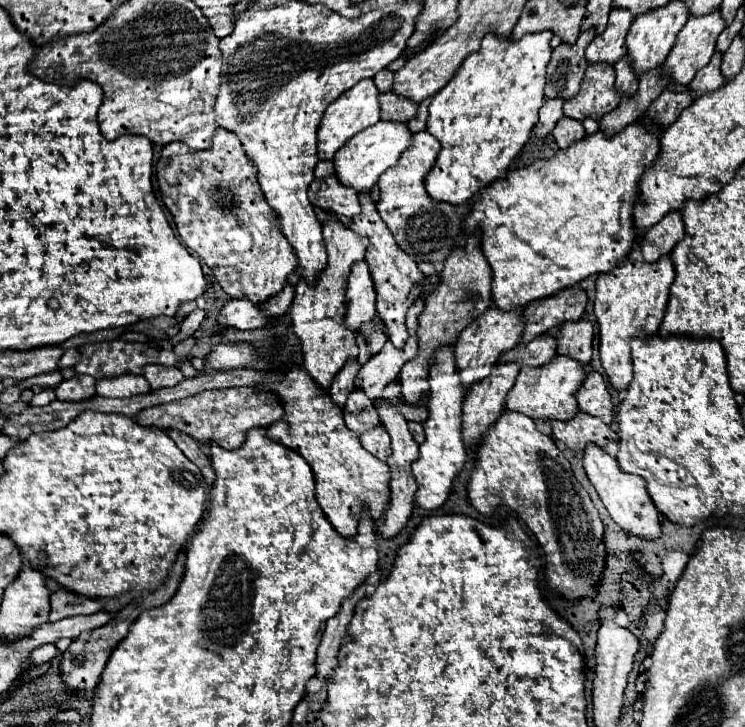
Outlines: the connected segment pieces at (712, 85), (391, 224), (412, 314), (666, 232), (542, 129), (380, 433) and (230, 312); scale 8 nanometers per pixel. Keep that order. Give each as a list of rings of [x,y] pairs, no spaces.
[[[715,51],[711,63],[707,67],[703,67],[701,71],[697,71],[695,79],[687,87],[689,91],[693,91],[693,99],[697,99],[699,95],[705,95],[709,91],[715,91],[717,87],[721,87],[725,83],[719,67],[721,67],[721,53]]]
[[[429,131],[415,133],[413,143],[405,149],[405,155],[401,155],[397,167],[389,167],[377,183],[381,193],[377,203],[379,215],[395,235],[399,247],[415,261],[431,261],[433,265],[441,265],[461,239],[461,219],[455,207],[433,201],[423,187],[423,179],[435,165],[437,153],[439,141]]]
[[[427,279],[427,289],[425,293],[415,301],[415,305],[409,309],[407,313],[407,327],[409,327],[409,339],[407,339],[407,345],[403,349],[397,349],[391,345],[391,341],[385,343],[385,347],[381,349],[379,355],[373,355],[369,359],[369,363],[365,363],[359,373],[357,373],[357,379],[355,379],[355,387],[365,391],[365,395],[375,401],[381,397],[383,389],[387,383],[395,381],[401,367],[413,359],[417,355],[417,317],[419,313],[423,311],[423,301],[429,293],[433,293],[437,287],[437,283],[431,283]]]
[[[673,211],[665,215],[657,225],[653,225],[647,231],[645,241],[641,241],[643,259],[647,263],[655,263],[655,259],[659,259],[661,255],[669,255],[673,247],[683,239],[683,235],[685,235],[685,227],[681,213]]]
[[[547,99],[539,111],[539,121],[533,129],[535,137],[543,139],[547,135],[551,135],[553,127],[557,125],[557,121],[563,117],[563,101],[561,99]]]
[[[375,427],[371,431],[365,431],[361,435],[361,443],[369,453],[373,453],[381,461],[387,461],[387,457],[391,455],[391,439],[383,427]]]
[[[231,299],[225,303],[225,307],[219,311],[217,323],[225,329],[259,329],[269,325],[269,319],[257,319],[257,307],[253,307],[251,301],[245,299]]]

